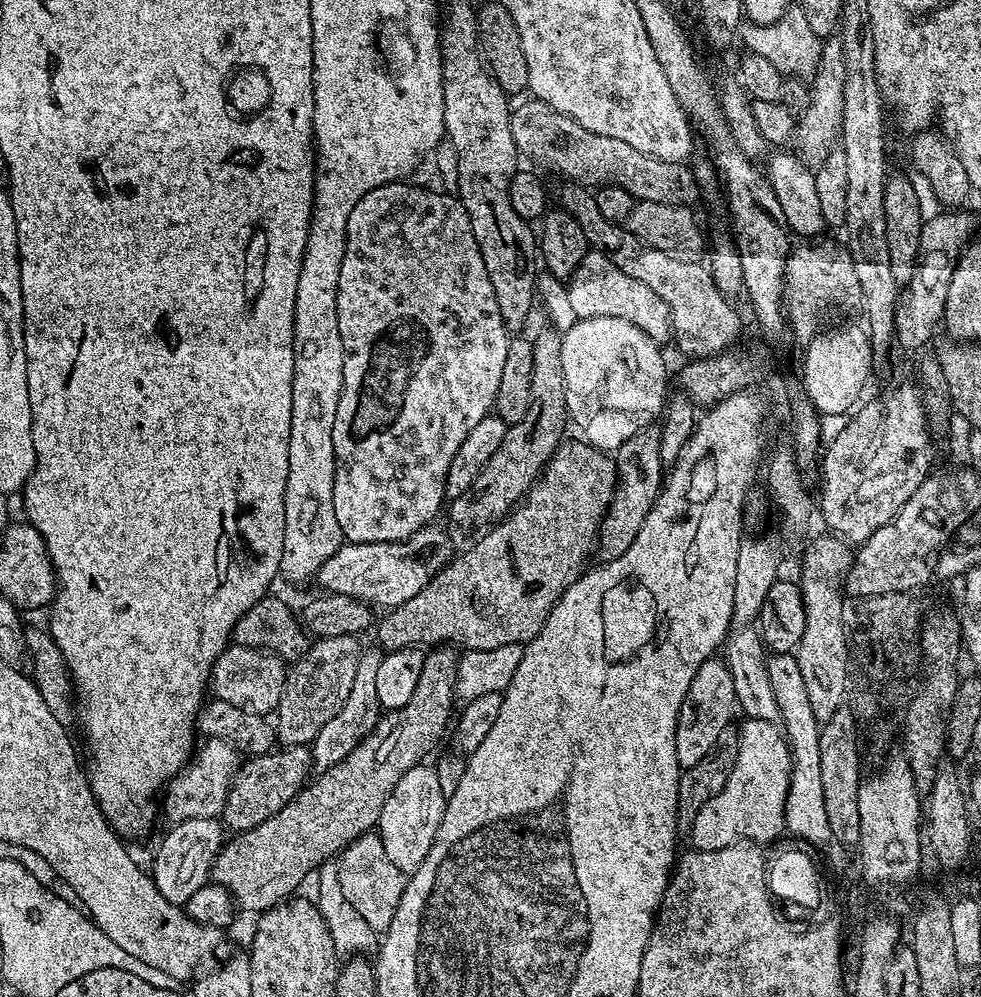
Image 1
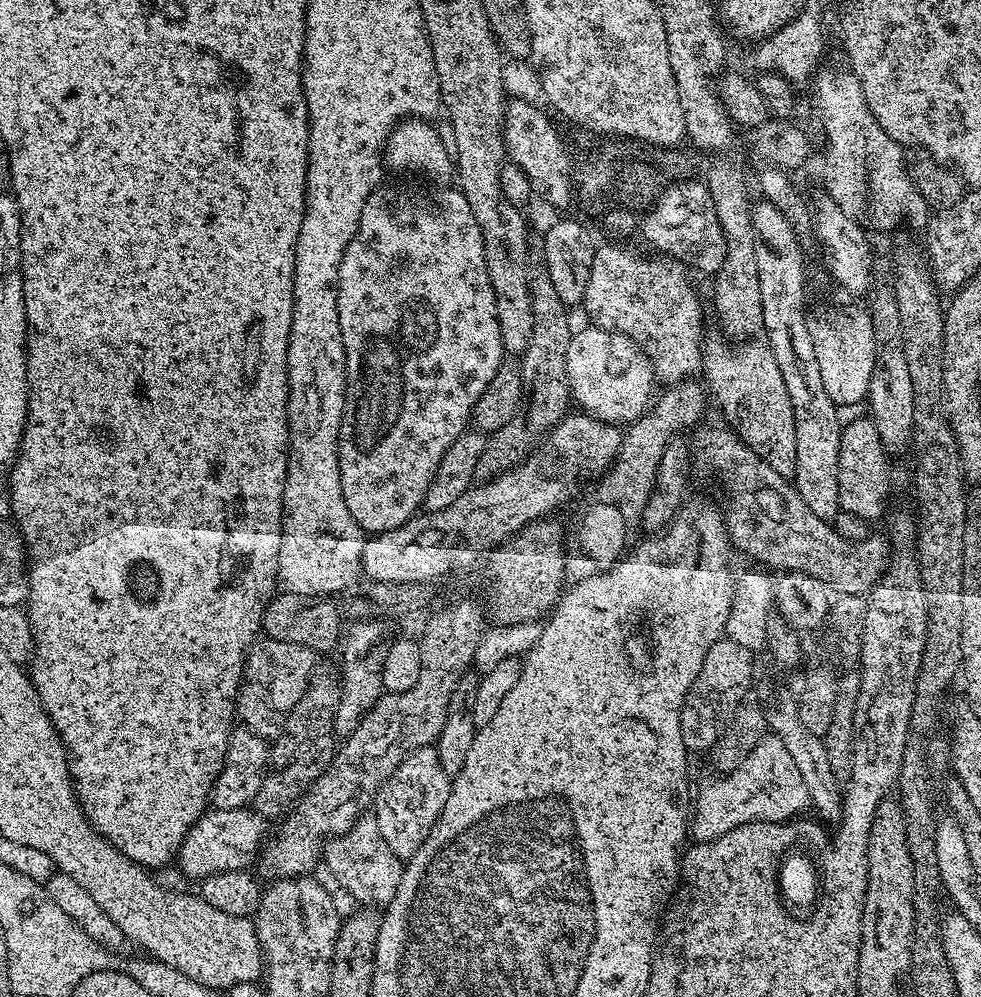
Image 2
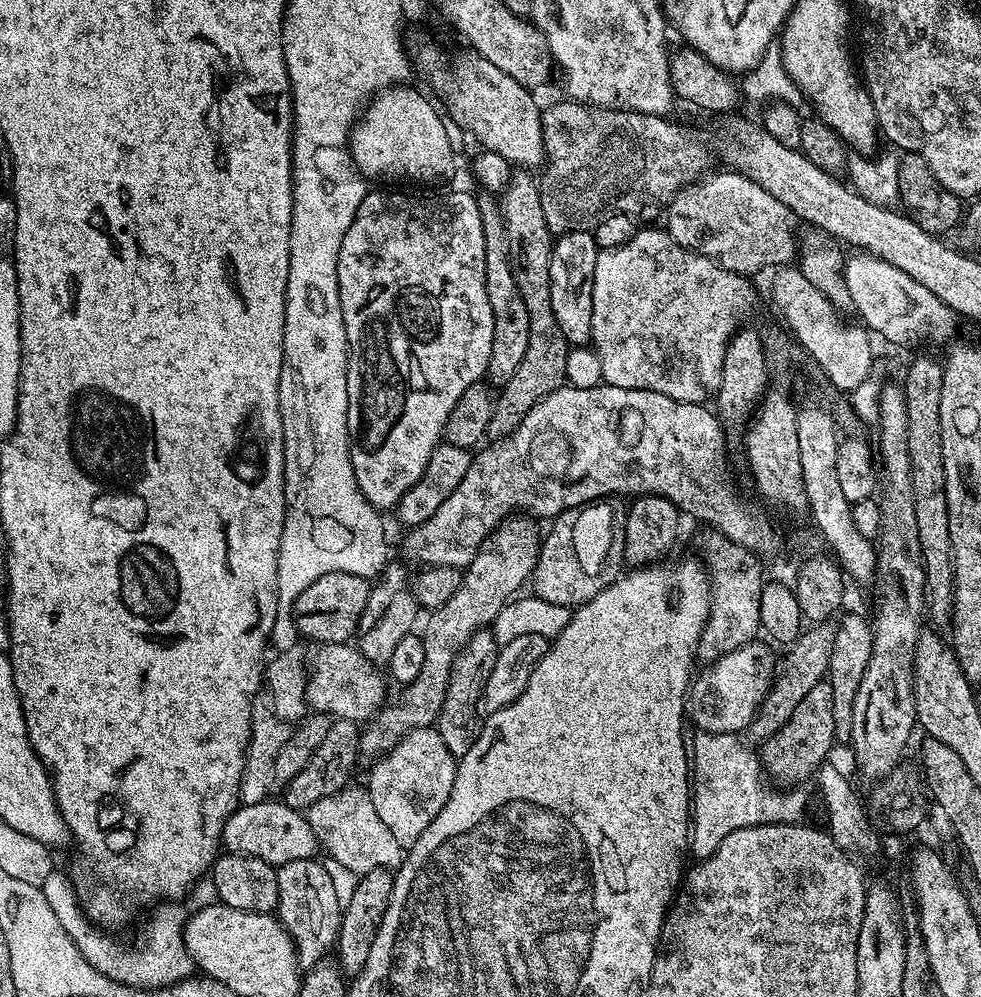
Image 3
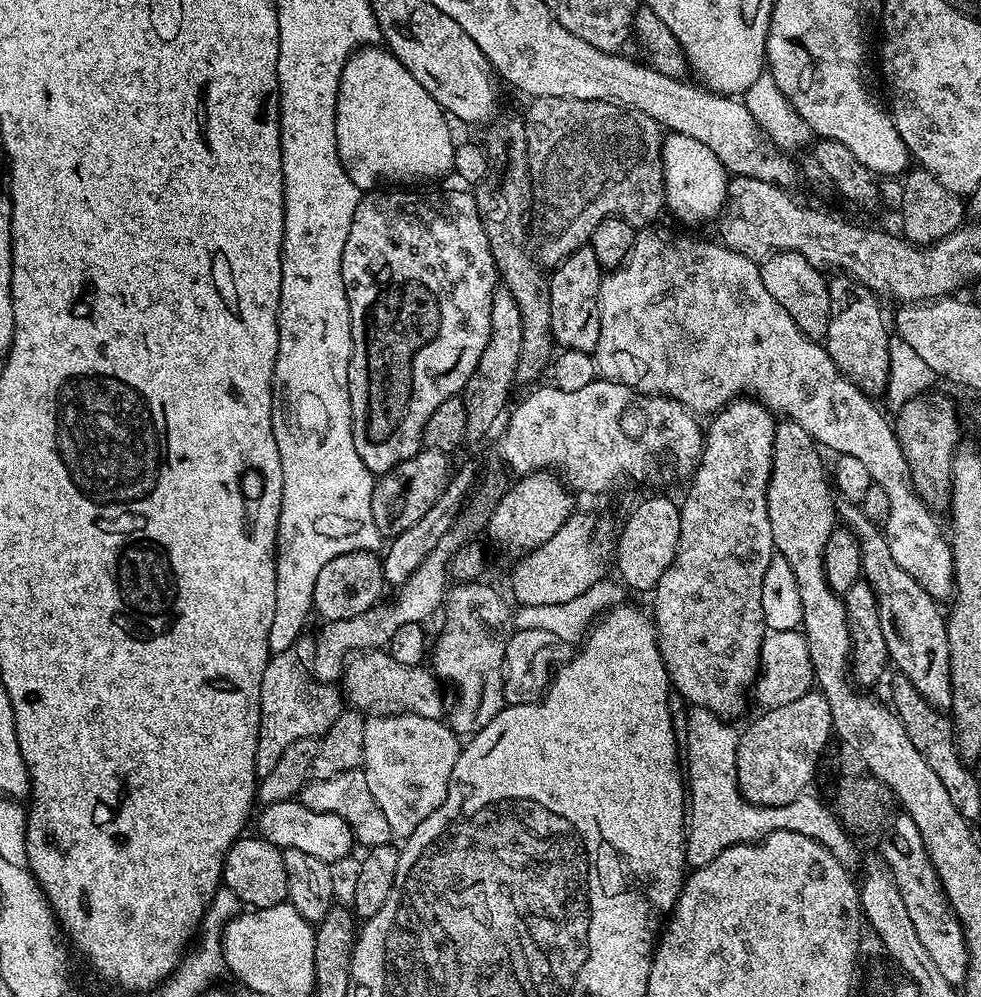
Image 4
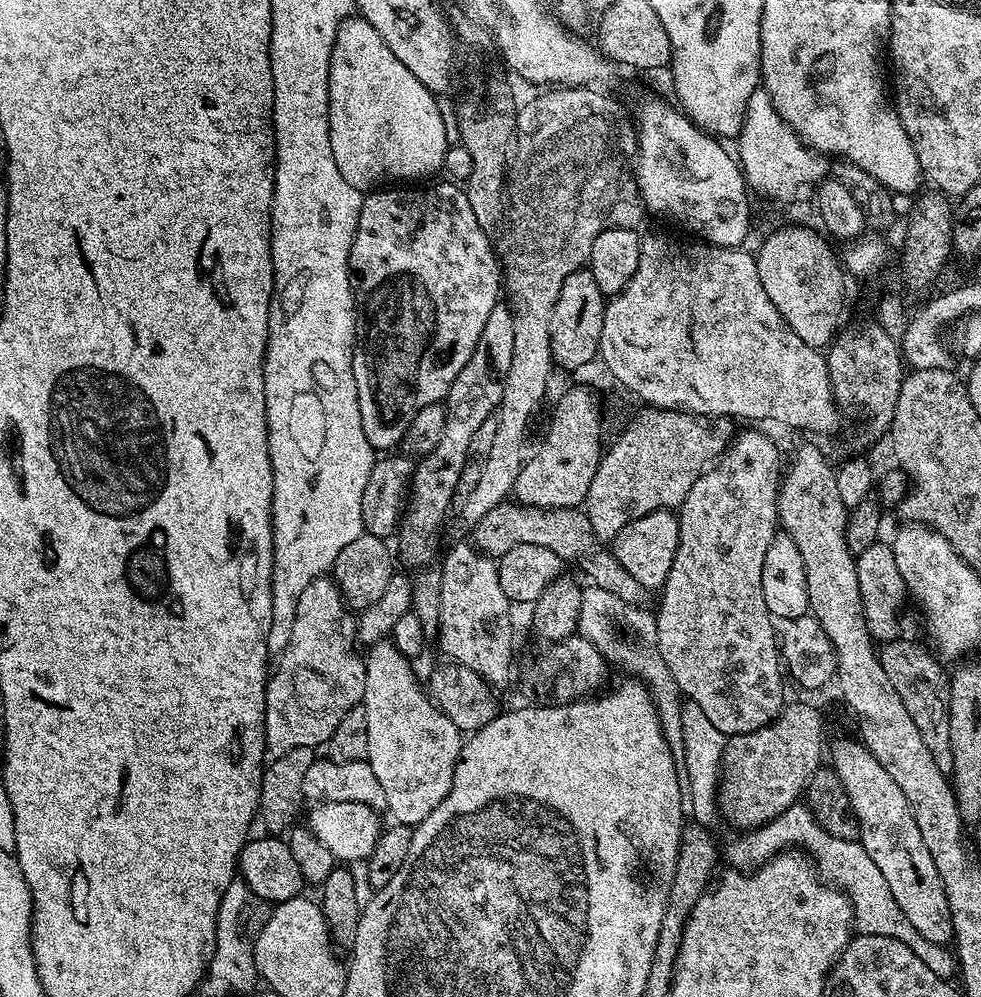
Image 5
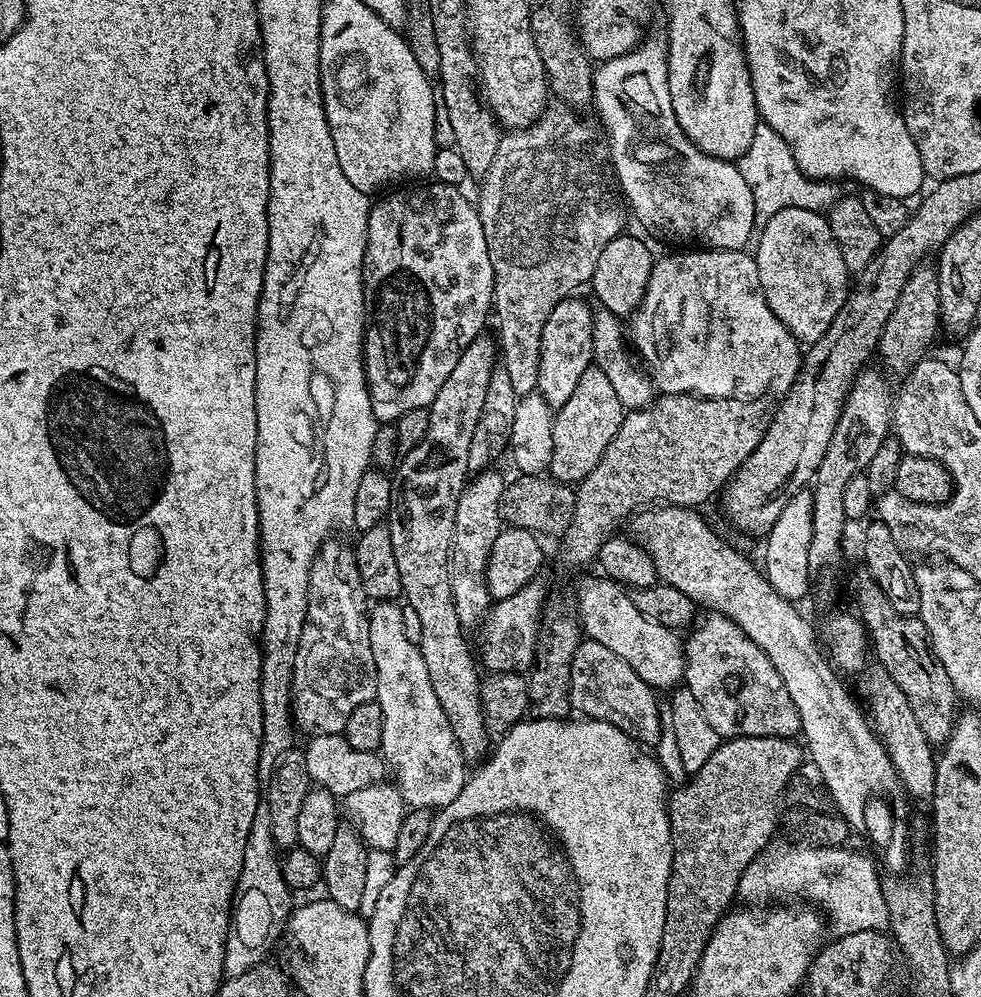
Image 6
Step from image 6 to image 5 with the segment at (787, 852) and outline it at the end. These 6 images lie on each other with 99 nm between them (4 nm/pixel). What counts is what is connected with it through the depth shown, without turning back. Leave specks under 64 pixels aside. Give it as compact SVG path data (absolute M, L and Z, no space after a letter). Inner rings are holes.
M797 802L784 811L781 816L774 818L769 824L754 828L743 833L744 836L732 848L732 856L741 860L744 866L759 866L777 856L778 853L795 846L810 857L813 864L822 866L822 876L833 888L839 888L852 902L852 919L857 933L869 936L878 934L886 938L894 938L900 944L910 946L910 950L924 963L936 980L951 981L956 972L956 960L948 956L943 947L931 944L922 934L910 926L910 922L902 914L898 902L894 902L894 894L890 894L890 886L886 886L886 878L882 878L882 870L874 866L870 854L861 844L854 841L844 841L828 833L826 829L812 816L811 810L804 802Z

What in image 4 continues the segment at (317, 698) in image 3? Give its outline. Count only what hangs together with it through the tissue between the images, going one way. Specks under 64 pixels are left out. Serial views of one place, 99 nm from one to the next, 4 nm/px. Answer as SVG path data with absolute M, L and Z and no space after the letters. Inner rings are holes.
M387 650L361 651L343 665L342 692L353 709L365 714L411 714L438 720L445 715L446 700L440 697L442 684L435 671L426 669L402 666Z

